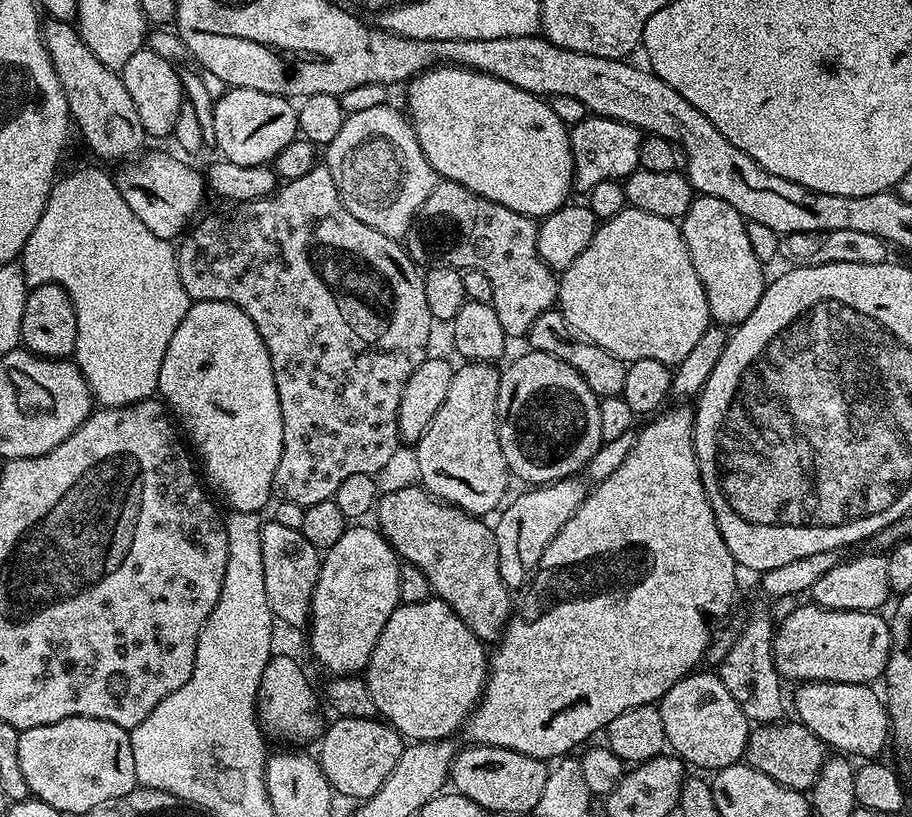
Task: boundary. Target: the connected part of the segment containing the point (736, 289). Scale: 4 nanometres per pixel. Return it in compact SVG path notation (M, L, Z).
M697 195L684 215L682 231L694 270L698 270L698 278L706 290L709 317L720 326L735 326L750 318L766 287L766 268L754 250L750 250L750 234L744 217L722 198Z

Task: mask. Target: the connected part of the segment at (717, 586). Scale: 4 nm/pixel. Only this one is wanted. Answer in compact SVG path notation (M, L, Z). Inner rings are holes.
M691 407L670 408L653 415L647 421L649 424L636 432L634 450L626 454L626 462L622 462L622 466L618 466L618 470L614 470L610 478L599 481L589 491L582 506L578 506L578 510L570 518L570 522L566 522L566 526L558 530L550 546L546 546L531 580L519 589L514 607L508 614L508 623L504 625L504 631L493 647L497 648L493 652L491 649L490 652L490 667L484 685L484 695L464 721L462 736L468 739L469 745L514 750L545 762L551 761L551 756L567 757L571 748L579 749L588 742L583 740L590 739L595 732L596 735L603 733L608 724L614 722L614 718L618 718L618 714L634 707L655 705L664 697L666 690L670 690L670 686L674 686L683 676L689 675L699 665L696 663L705 659L710 643L708 619L711 616L724 616L731 610L732 599L736 596L738 565L718 530L714 510L710 506L707 494L704 493L704 483L700 477L694 446L696 413Z

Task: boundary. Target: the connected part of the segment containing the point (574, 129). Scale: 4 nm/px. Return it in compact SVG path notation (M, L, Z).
M588 114L584 120L571 125L572 166L574 169L574 188L577 193L587 192L598 182L607 180L623 181L641 167L639 128L611 120L608 116Z

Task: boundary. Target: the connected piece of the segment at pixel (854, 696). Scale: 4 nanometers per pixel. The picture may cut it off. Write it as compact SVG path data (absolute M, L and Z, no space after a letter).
M804 682L796 692L796 712L804 724L829 749L840 754L876 758L890 744L890 725L885 701L867 684L814 684Z

